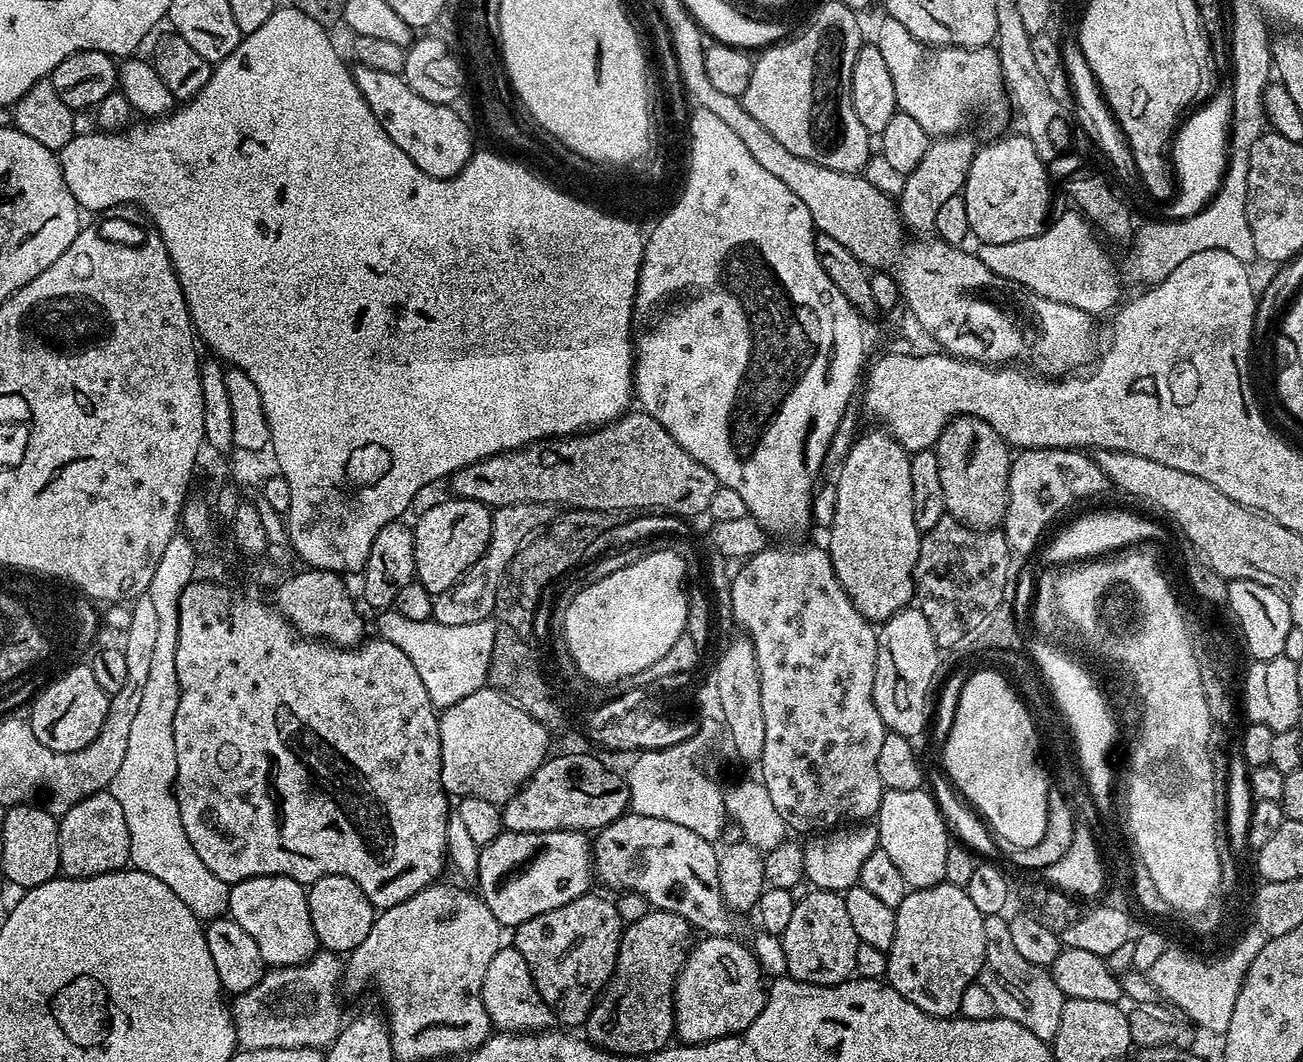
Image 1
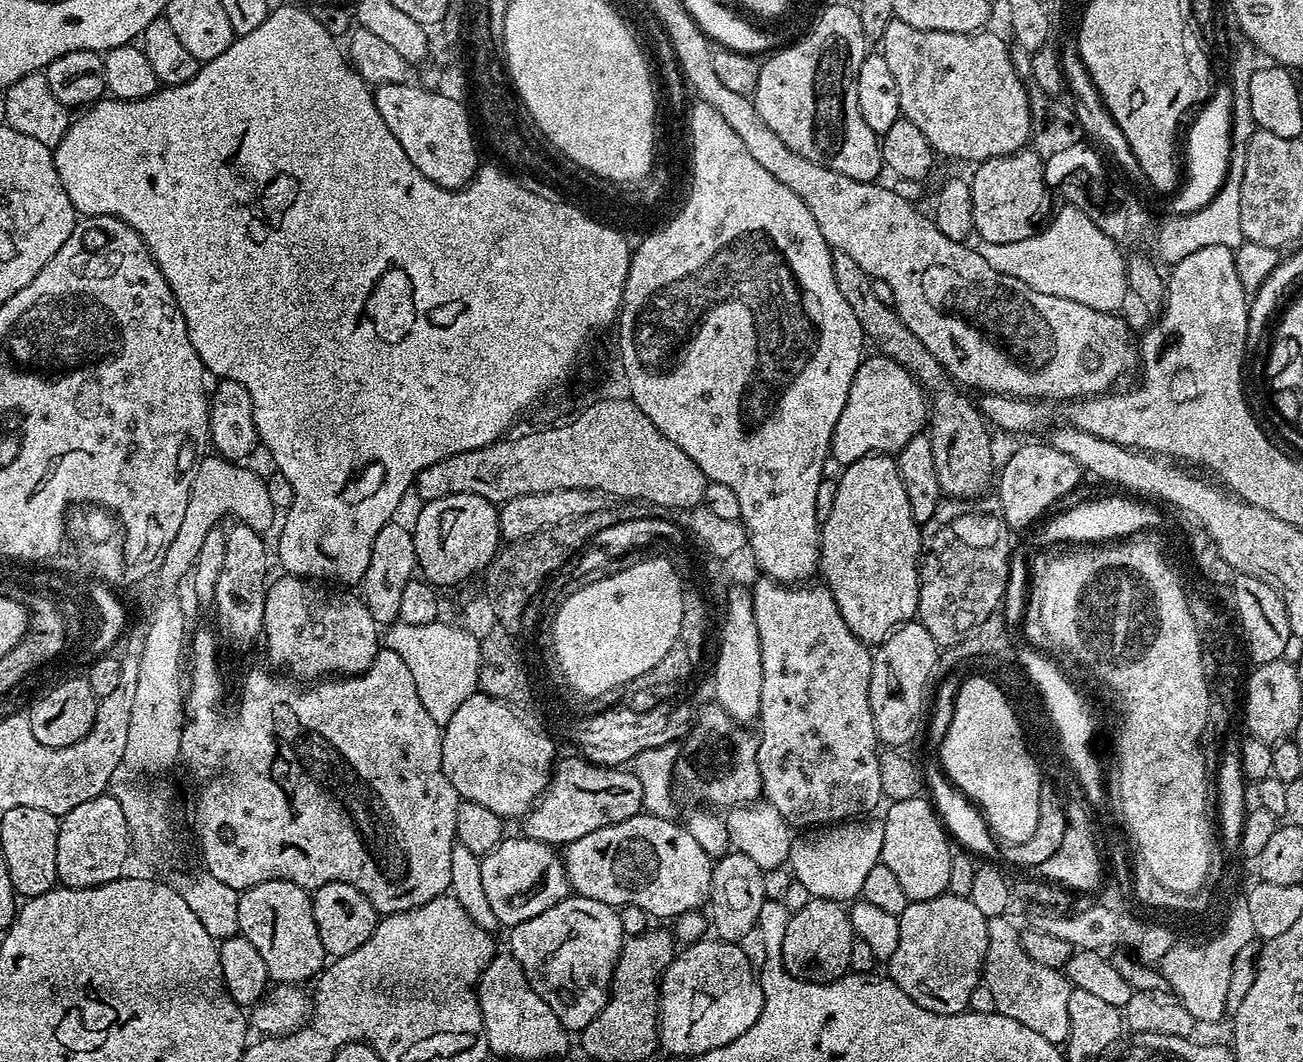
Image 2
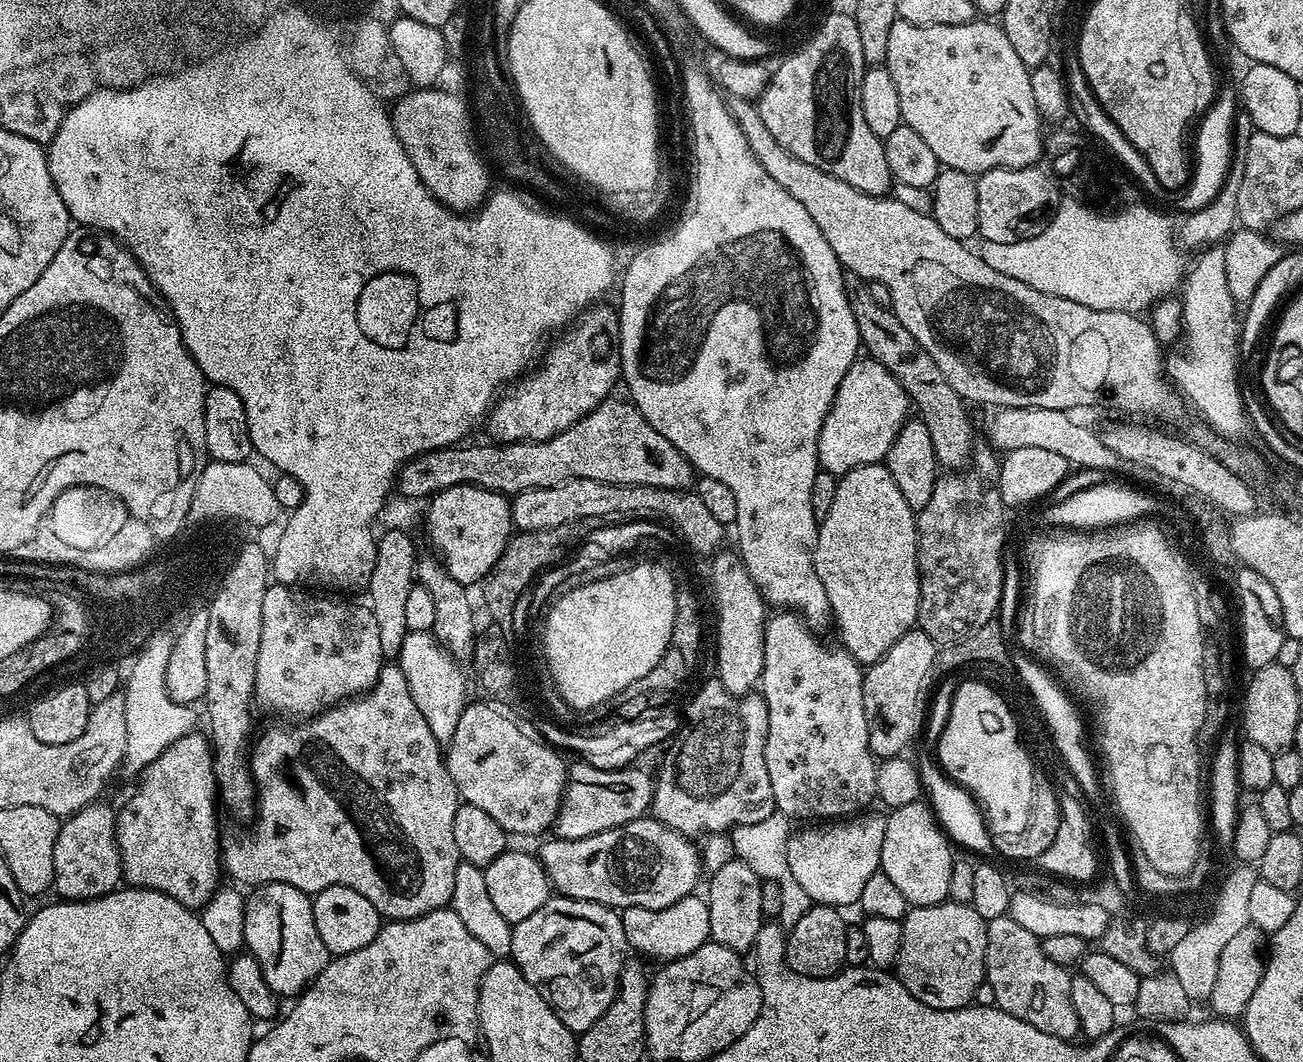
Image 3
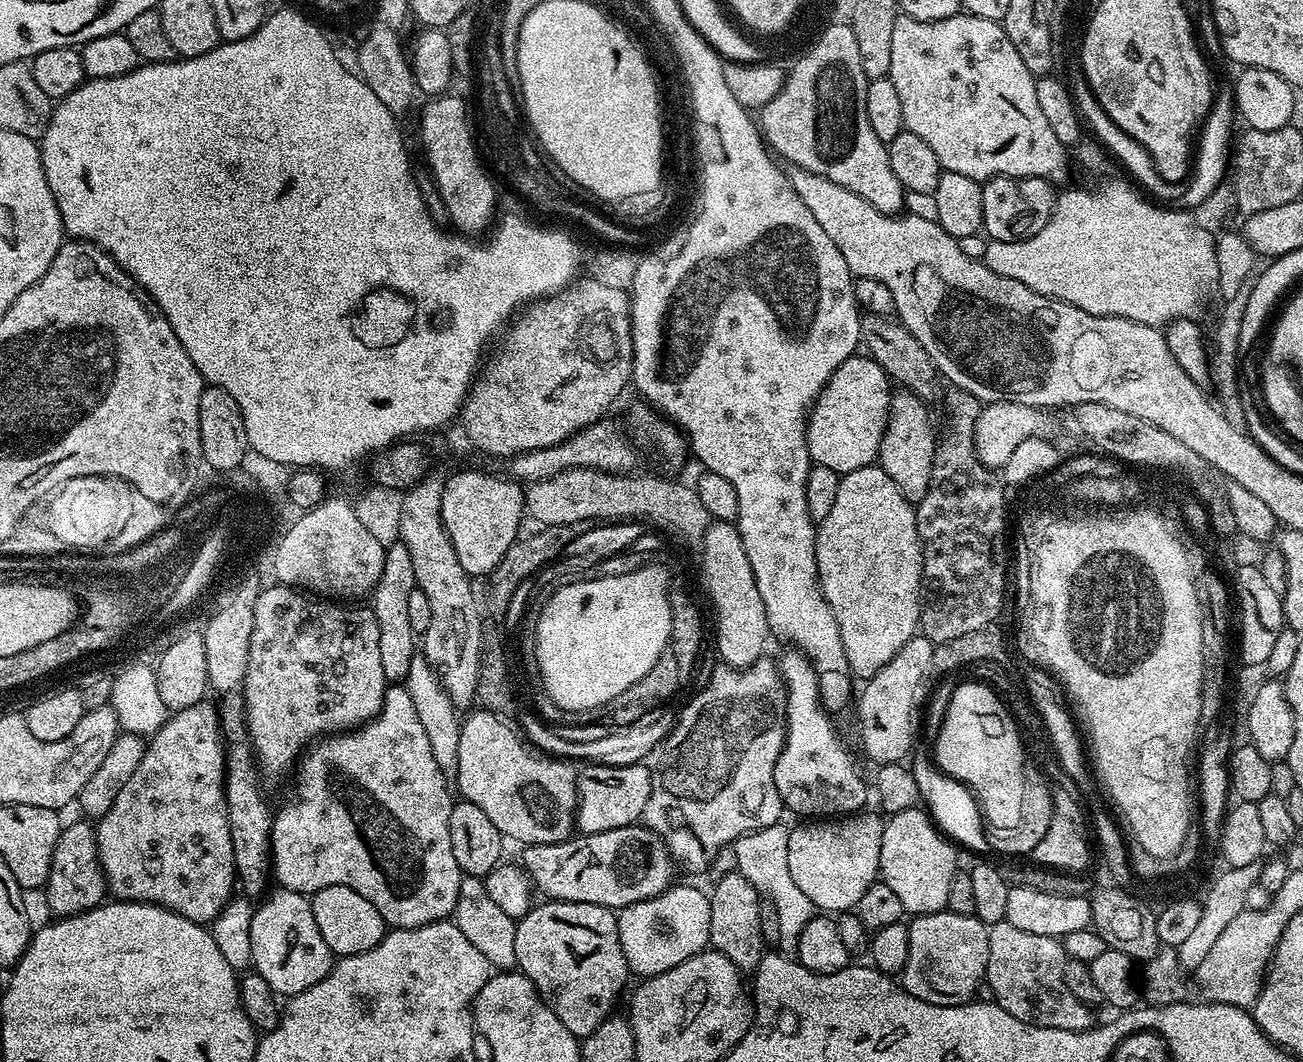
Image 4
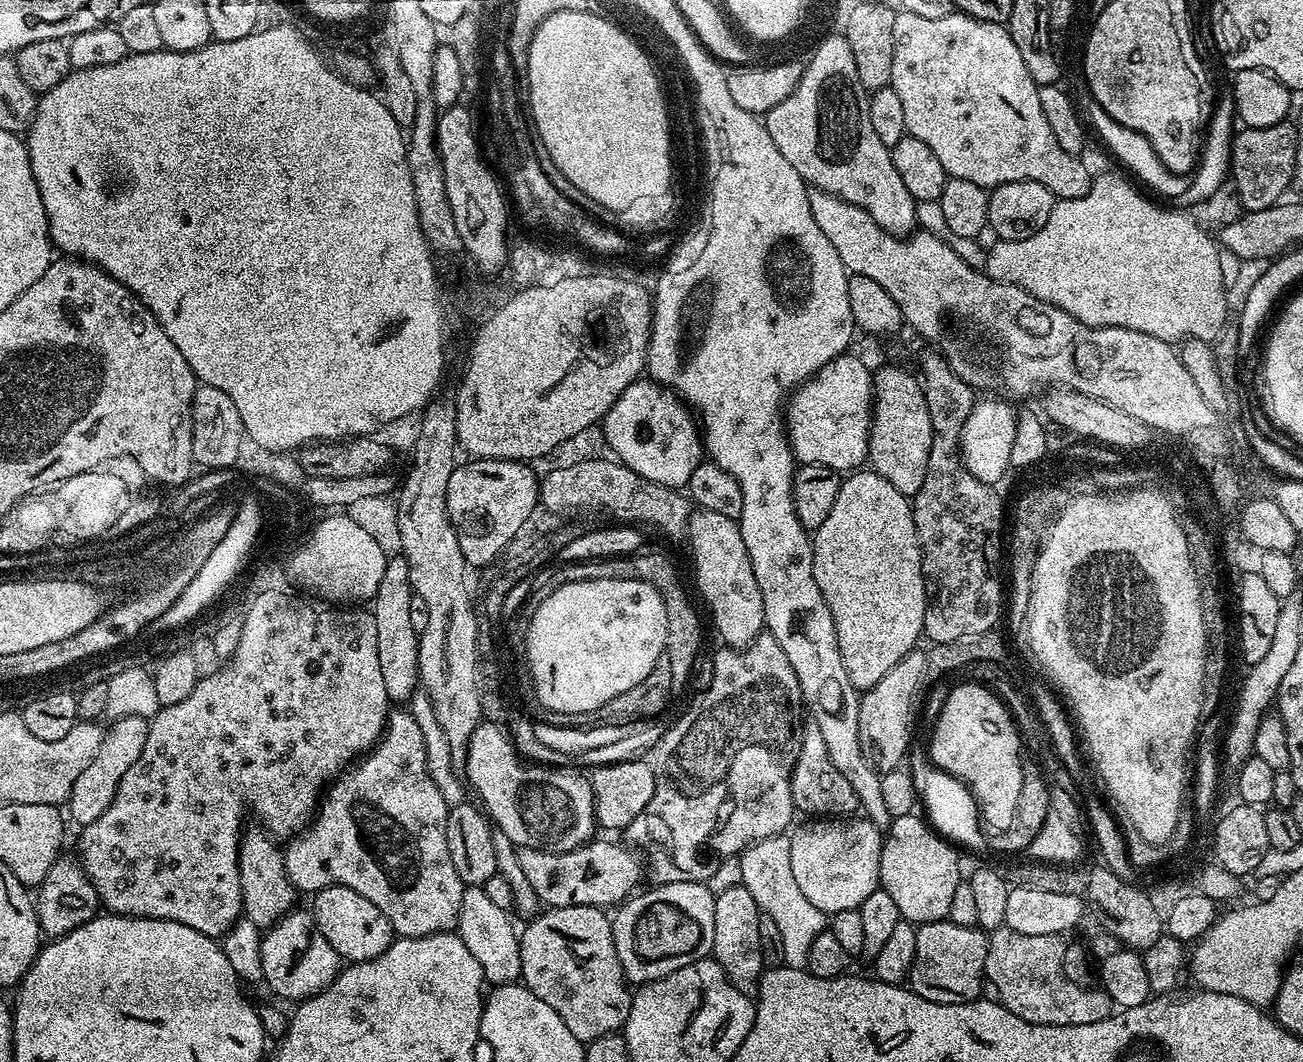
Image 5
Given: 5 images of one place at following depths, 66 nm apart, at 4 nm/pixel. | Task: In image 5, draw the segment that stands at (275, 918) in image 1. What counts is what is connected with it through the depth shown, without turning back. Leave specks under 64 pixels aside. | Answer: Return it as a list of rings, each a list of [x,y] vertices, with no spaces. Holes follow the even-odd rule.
[[[293,910],[261,935],[263,983],[269,984],[284,1000],[309,1000],[329,988],[339,974],[342,961],[318,930],[311,911]]]

